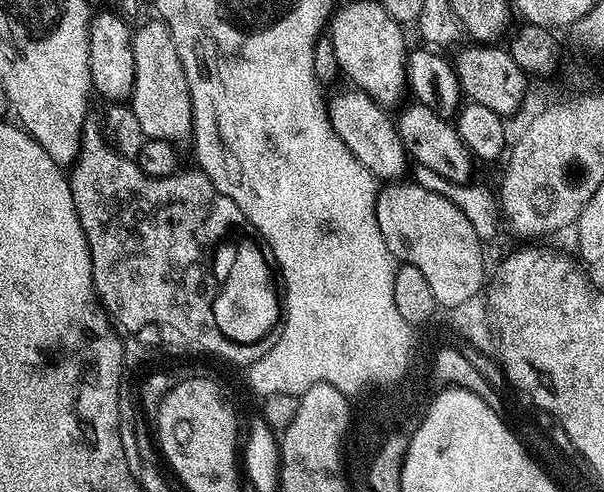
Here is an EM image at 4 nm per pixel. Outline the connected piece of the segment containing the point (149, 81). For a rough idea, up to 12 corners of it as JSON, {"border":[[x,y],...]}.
{"border":[[151,17],[132,35],[128,106],[147,139],[191,138],[176,41]]}

